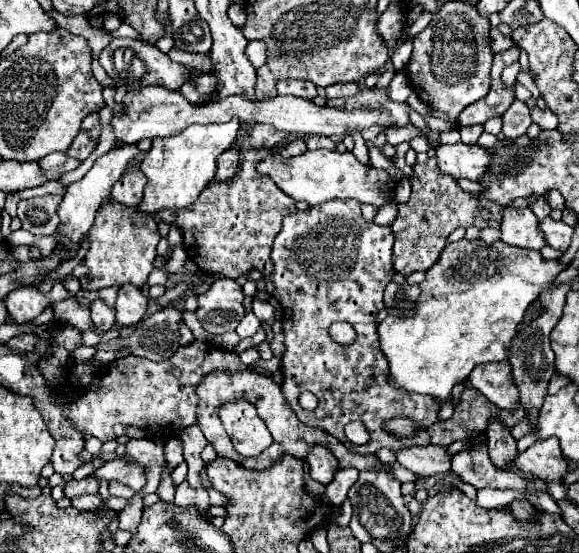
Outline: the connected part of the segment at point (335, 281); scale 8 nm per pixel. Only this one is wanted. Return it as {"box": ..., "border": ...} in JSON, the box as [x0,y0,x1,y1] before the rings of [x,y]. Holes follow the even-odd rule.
{"box":[271,199,439,454],"border":[[[349,199],[345,200],[345,202],[332,200],[325,202],[325,204],[308,208],[308,212],[297,212],[297,214],[293,214],[293,216],[285,216],[285,218],[283,218],[283,228],[281,228],[281,232],[277,234],[275,244],[273,244],[273,252],[271,252],[271,258],[273,258],[273,264],[275,264],[275,272],[271,274],[271,280],[273,280],[273,284],[275,284],[275,298],[281,302],[283,310],[285,310],[285,312],[283,312],[283,328],[285,328],[285,346],[287,346],[287,352],[285,352],[285,356],[283,356],[283,360],[281,360],[281,362],[283,362],[283,364],[281,364],[281,366],[283,366],[283,368],[281,368],[281,372],[283,372],[283,384],[281,384],[283,398],[285,398],[287,404],[295,410],[297,418],[299,418],[303,424],[309,424],[309,426],[317,426],[317,428],[327,430],[331,436],[339,438],[351,452],[357,452],[357,454],[375,454],[379,448],[401,450],[403,446],[413,446],[413,444],[417,444],[417,446],[427,446],[427,444],[429,444],[427,428],[439,420],[439,418],[437,418],[439,402],[437,402],[435,398],[421,396],[421,394],[409,394],[409,392],[403,392],[403,390],[397,390],[397,388],[389,386],[389,382],[387,382],[387,360],[385,360],[385,356],[383,356],[381,350],[379,350],[379,336],[377,336],[377,322],[375,322],[375,318],[377,318],[377,312],[385,308],[383,290],[385,290],[385,286],[391,282],[391,248],[393,248],[393,232],[391,232],[391,228],[389,228],[389,226],[377,226],[375,222],[367,222],[367,220],[361,216],[359,202],[354,199]],[[339,320],[349,322],[349,324],[357,330],[357,340],[355,340],[353,344],[345,344],[345,346],[343,346],[343,344],[337,344],[337,342],[329,336],[329,326],[331,326],[333,322],[339,322]],[[303,390],[313,392],[313,394],[317,396],[317,400],[319,400],[317,408],[311,410],[311,412],[303,410],[303,408],[299,406],[299,402],[297,402],[297,396],[299,396],[299,392],[303,392]],[[391,418],[409,418],[409,420],[413,420],[415,426],[417,426],[417,432],[415,432],[413,436],[395,438],[391,432],[385,430],[385,422],[391,420]],[[353,420],[363,422],[365,428],[367,428],[367,432],[369,432],[369,436],[371,436],[369,442],[363,444],[363,446],[355,446],[355,444],[351,444],[351,442],[345,438],[343,428],[345,428],[345,424],[349,424],[349,422],[353,422]]]}

